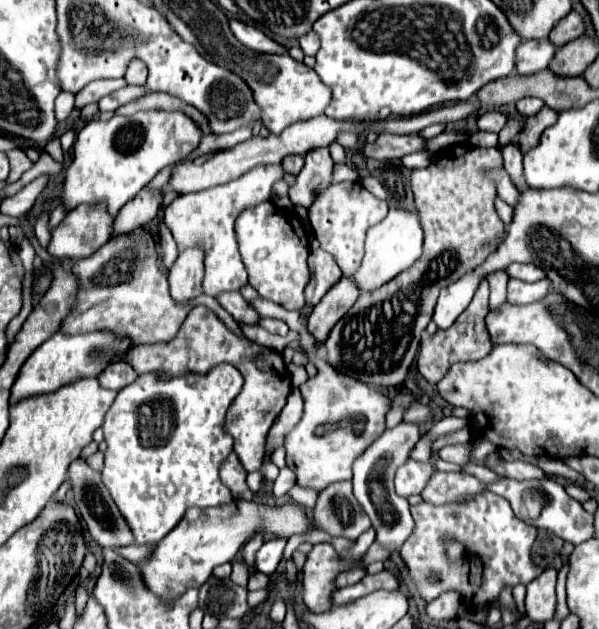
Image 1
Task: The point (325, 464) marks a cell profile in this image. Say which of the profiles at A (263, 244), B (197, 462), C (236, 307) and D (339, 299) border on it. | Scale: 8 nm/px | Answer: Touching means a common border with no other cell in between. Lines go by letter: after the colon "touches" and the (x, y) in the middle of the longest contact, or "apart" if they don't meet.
A: touches (281, 305)
B: apart
C: touches (254, 309)
D: touches (309, 333)

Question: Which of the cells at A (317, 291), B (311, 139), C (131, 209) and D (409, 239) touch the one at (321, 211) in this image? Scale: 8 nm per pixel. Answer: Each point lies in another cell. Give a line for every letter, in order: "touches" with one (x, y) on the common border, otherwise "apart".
A: touches (333, 258)
B: apart
C: apart
D: touches (364, 242)

